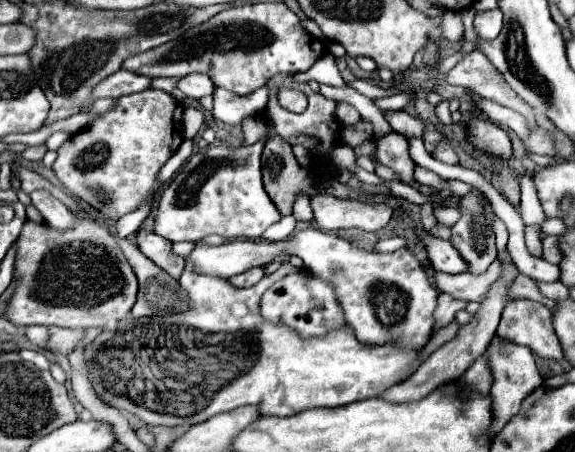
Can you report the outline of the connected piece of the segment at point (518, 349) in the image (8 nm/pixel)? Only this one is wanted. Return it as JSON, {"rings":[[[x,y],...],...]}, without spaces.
{"rings":[[[493,337],[493,341],[489,343],[487,351],[485,351],[485,357],[489,359],[489,365],[491,365],[491,371],[493,371],[493,387],[491,387],[491,401],[493,401],[493,421],[489,425],[489,435],[497,435],[505,423],[509,423],[509,419],[513,415],[517,415],[523,399],[535,391],[537,387],[543,385],[543,379],[537,371],[537,365],[535,365],[535,359],[533,359],[533,353],[529,347],[525,345],[517,345],[517,343],[509,343],[509,341],[503,341],[499,337]]]}

